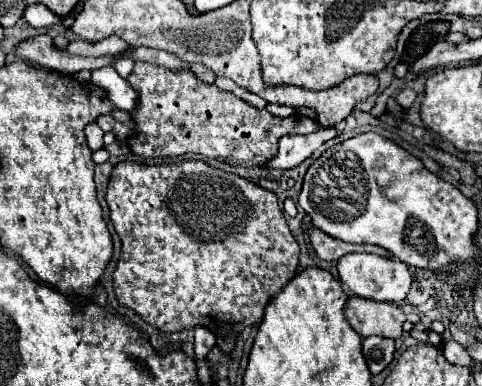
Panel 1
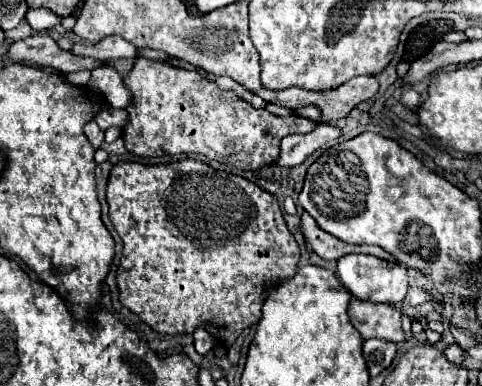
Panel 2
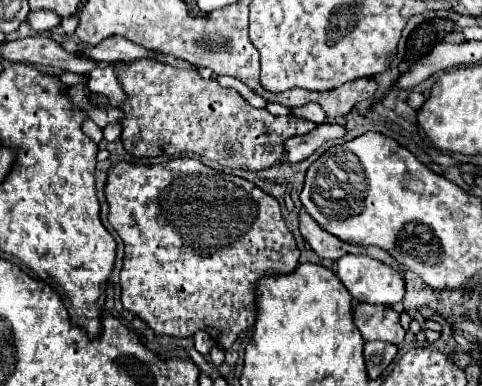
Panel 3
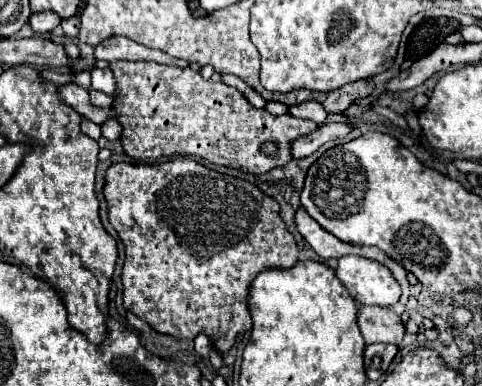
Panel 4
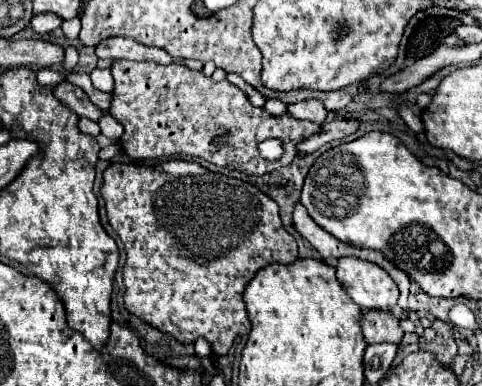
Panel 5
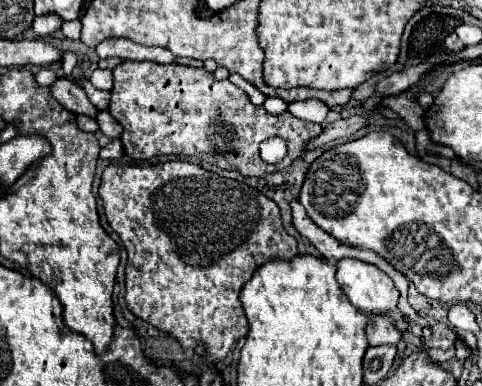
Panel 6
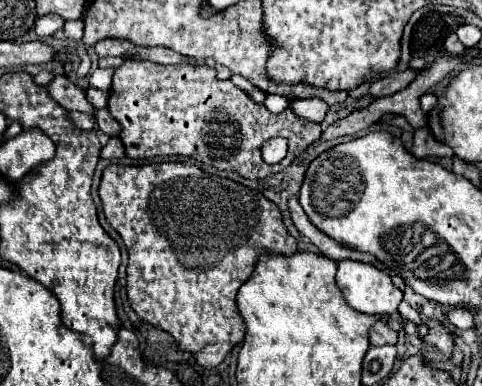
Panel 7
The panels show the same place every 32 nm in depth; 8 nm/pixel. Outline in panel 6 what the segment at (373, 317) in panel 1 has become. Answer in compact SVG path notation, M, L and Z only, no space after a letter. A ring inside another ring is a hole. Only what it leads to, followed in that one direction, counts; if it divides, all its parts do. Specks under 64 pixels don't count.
M368 314L370 322L366 324L366 338L370 346L378 344L398 344L402 332L396 330L394 320L388 314Z

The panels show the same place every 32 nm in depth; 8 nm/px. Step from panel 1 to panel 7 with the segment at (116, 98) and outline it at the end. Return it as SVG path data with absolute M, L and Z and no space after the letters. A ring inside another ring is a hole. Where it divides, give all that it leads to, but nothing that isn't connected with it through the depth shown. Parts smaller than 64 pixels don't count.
M98 68L88 76L88 82L90 82L90 86L94 86L98 90L110 90L112 74L114 74L114 68Z

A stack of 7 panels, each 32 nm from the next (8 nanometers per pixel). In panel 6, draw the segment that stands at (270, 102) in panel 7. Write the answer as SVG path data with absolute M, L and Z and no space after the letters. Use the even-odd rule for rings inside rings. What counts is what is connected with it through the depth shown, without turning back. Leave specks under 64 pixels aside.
M267 97L264 102L264 108L268 110L270 114L282 114L286 112L287 107L288 104L278 97Z

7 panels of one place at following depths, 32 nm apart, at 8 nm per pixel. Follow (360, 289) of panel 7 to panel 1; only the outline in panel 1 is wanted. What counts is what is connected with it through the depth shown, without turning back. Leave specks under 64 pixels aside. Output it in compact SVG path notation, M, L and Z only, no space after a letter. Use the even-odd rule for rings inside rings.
M346 254L338 260L336 268L340 282L344 282L356 296L378 302L402 302L412 284L412 276L404 262L376 254Z

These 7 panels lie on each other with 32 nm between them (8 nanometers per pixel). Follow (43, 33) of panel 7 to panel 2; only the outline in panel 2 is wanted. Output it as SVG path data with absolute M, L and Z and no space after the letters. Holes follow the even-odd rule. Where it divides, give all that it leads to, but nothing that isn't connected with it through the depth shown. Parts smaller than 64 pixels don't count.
M28 8L26 22L34 30L48 30L48 28L60 24L60 16L56 16L52 10L46 10L46 8Z

